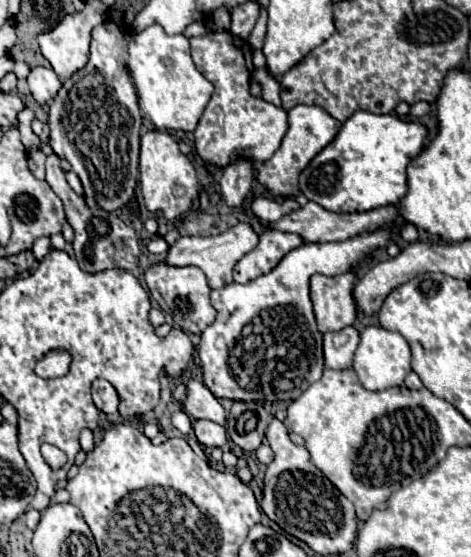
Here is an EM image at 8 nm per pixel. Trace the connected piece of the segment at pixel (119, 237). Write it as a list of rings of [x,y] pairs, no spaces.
[[[54,153],[46,159],[46,183],[54,189],[54,193],[64,203],[66,219],[72,225],[74,235],[76,235],[74,241],[72,241],[74,255],[76,255],[76,261],[78,261],[82,271],[86,271],[86,273],[100,273],[104,269],[114,269],[114,267],[118,267],[118,269],[134,269],[138,265],[140,247],[138,247],[138,239],[136,239],[134,229],[128,227],[120,217],[116,217],[112,213],[106,213],[102,209],[90,209],[86,205],[84,197],[76,195],[68,187],[66,179],[64,179],[64,171],[60,169],[58,157]]]

